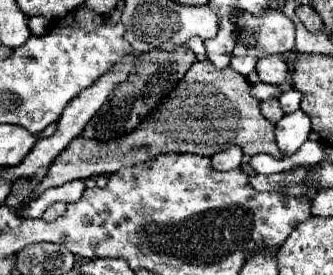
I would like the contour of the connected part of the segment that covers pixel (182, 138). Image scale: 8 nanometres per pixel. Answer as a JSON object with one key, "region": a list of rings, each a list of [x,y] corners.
{"region":[[[196,61],[170,97],[164,99],[156,111],[152,111],[130,133],[112,141],[84,139],[82,135],[72,139],[70,145],[50,163],[46,177],[38,183],[20,211],[50,187],[58,187],[74,179],[88,179],[92,175],[110,175],[122,167],[138,165],[162,153],[196,153],[212,157],[230,145],[238,145],[246,155],[268,153],[280,157],[274,139],[274,123],[262,117],[258,105],[260,103],[248,93],[248,81],[244,75],[230,67],[214,69],[210,61]]]}

